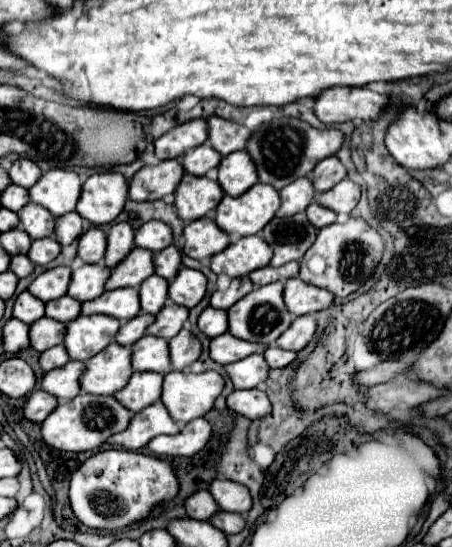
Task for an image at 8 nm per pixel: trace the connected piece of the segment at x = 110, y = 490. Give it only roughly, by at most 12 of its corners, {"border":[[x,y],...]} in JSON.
{"border":[[102,450],[70,478],[74,516],[118,530],[174,498],[166,460]]}

